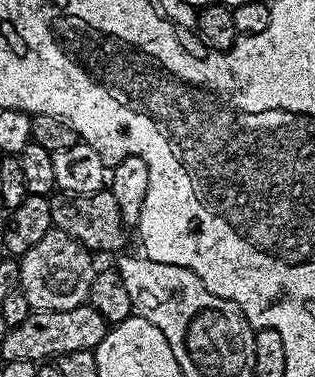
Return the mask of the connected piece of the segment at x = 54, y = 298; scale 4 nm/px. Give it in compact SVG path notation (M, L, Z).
M52 227L45 239L37 243L37 247L29 247L29 251L18 258L17 285L23 289L30 308L35 311L61 312L84 304L90 298L91 284L97 272L97 266L91 257L94 256L84 245L77 243L77 239Z

